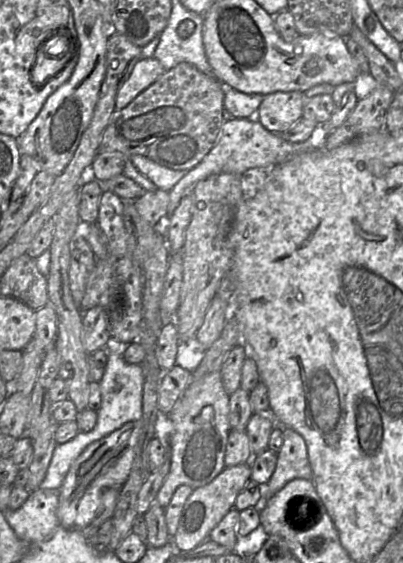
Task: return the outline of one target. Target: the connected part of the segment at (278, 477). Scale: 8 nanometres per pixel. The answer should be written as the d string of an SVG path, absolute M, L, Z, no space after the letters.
M282 428L283 444L277 454L275 471L264 486L265 497L274 495L293 479L312 480L312 469L304 438L291 428Z

